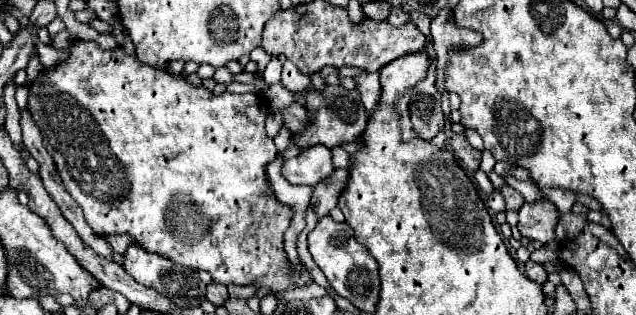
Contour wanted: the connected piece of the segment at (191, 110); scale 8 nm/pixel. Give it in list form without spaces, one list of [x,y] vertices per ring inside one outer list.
[[[74,40],[68,48],[68,54],[70,56],[58,62],[54,68],[40,70],[38,78],[30,82],[28,112],[32,114],[36,126],[42,132],[44,146],[54,158],[64,188],[84,210],[84,218],[88,226],[96,234],[128,234],[136,238],[136,242],[144,250],[158,252],[168,260],[174,260],[176,264],[186,268],[206,270],[212,276],[212,280],[220,284],[256,284],[258,288],[268,288],[272,292],[282,292],[292,288],[294,284],[290,278],[288,260],[284,252],[284,232],[290,226],[292,210],[272,196],[266,180],[266,164],[276,158],[278,150],[272,138],[268,138],[264,130],[266,108],[260,104],[260,98],[254,94],[230,94],[230,92],[214,96],[202,86],[192,86],[188,80],[184,80],[184,76],[174,76],[164,68],[152,68],[148,64],[140,64],[140,60],[136,60],[136,56],[132,54],[126,54],[122,46],[116,46],[114,50],[112,48],[102,50],[98,42]]]

